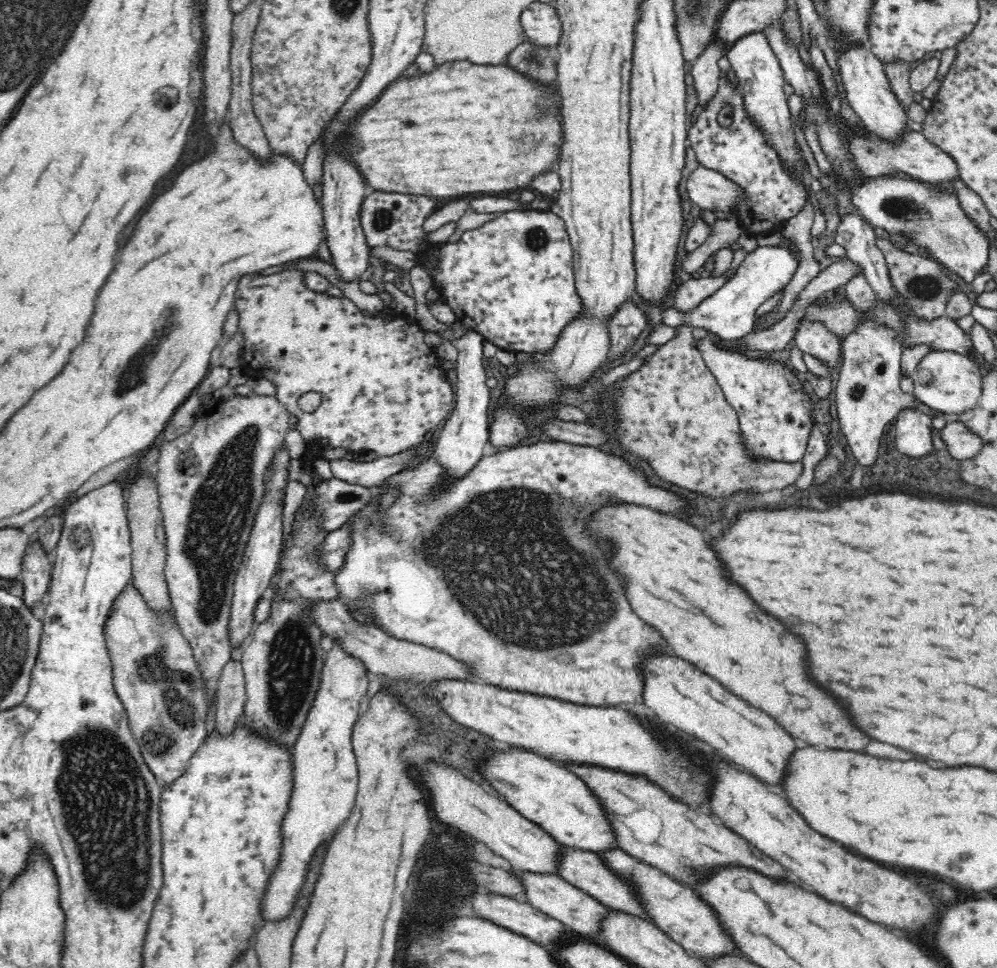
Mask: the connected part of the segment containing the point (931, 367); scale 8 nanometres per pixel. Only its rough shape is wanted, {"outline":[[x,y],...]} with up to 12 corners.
{"outline":[[932,349],[911,376],[916,398],[949,418],[980,398],[968,356]]}

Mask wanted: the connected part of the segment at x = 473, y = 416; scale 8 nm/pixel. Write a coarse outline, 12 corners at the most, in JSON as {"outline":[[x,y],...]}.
{"outline":[[474,329],[458,350],[455,406],[433,457],[447,478],[488,451],[490,388]]}

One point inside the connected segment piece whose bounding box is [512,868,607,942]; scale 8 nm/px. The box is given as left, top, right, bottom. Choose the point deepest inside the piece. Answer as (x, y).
(549, 893)

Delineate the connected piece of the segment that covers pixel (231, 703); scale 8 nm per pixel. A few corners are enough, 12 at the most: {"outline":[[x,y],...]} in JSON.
{"outline":[[241,661],[224,665],[215,694],[214,733],[231,735],[246,704]]}

